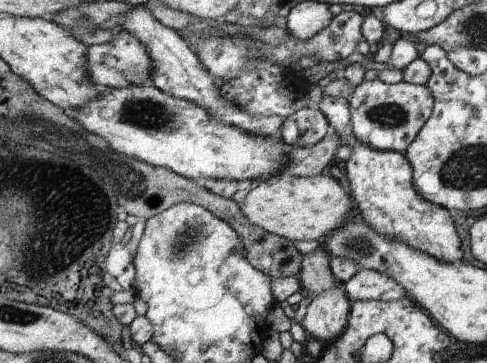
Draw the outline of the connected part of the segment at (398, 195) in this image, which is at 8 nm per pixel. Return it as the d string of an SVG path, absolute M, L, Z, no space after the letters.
M323 94L318 107L326 114L329 124L340 135L340 139L351 149L346 161L346 173L356 208L366 218L366 223L382 235L398 237L400 241L406 241L414 249L422 250L440 262L454 263L456 259L460 259L460 239L456 237L454 223L448 211L418 193L414 187L413 165L409 158L397 151L374 149L360 141L353 132L352 111L347 98Z

